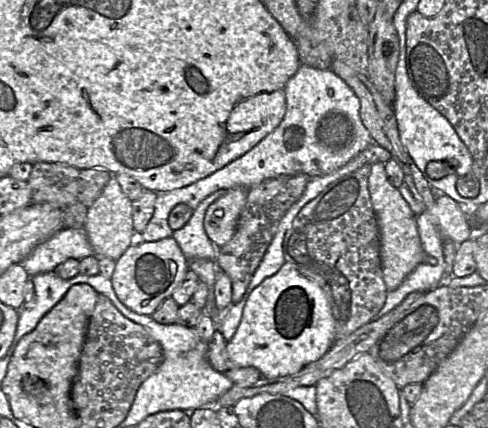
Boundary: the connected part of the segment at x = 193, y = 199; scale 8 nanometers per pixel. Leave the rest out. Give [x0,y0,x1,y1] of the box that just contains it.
[135,64,372,242]

